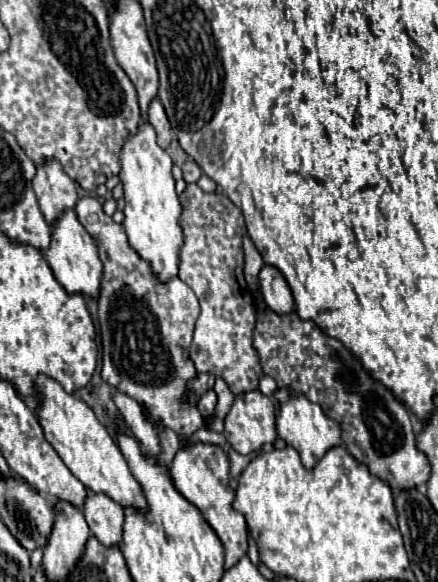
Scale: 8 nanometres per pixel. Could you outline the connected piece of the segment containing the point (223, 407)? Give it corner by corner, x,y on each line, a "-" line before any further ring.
217,377
217,381
215,381
215,387
213,387
213,391
217,393
217,407
215,407
215,417
219,417
219,419
225,419
225,415
229,413
229,407
233,405
233,393
231,393
231,389
227,387
227,383
223,381
223,379
219,379

